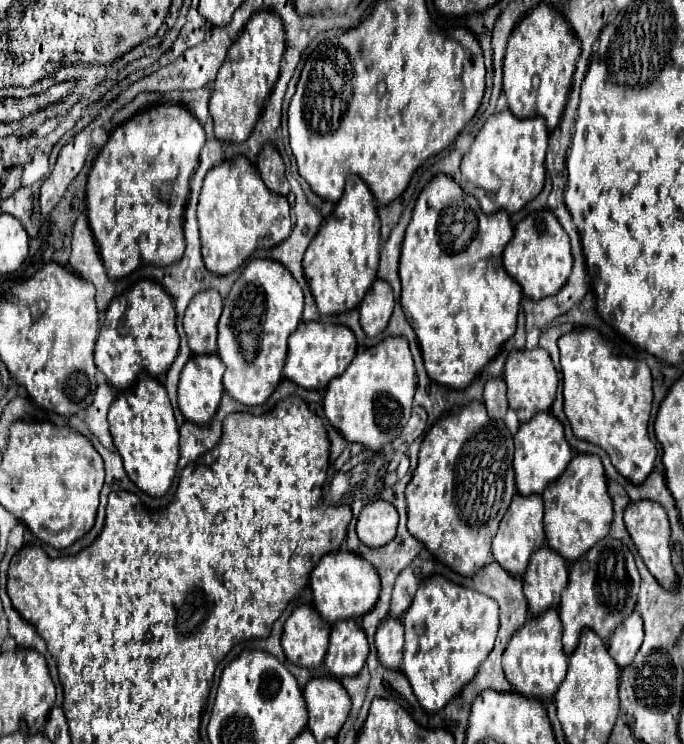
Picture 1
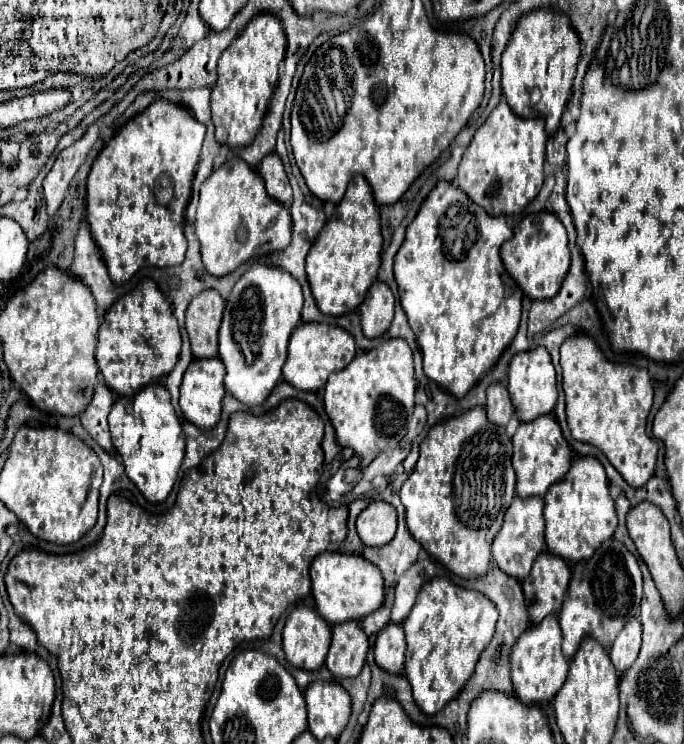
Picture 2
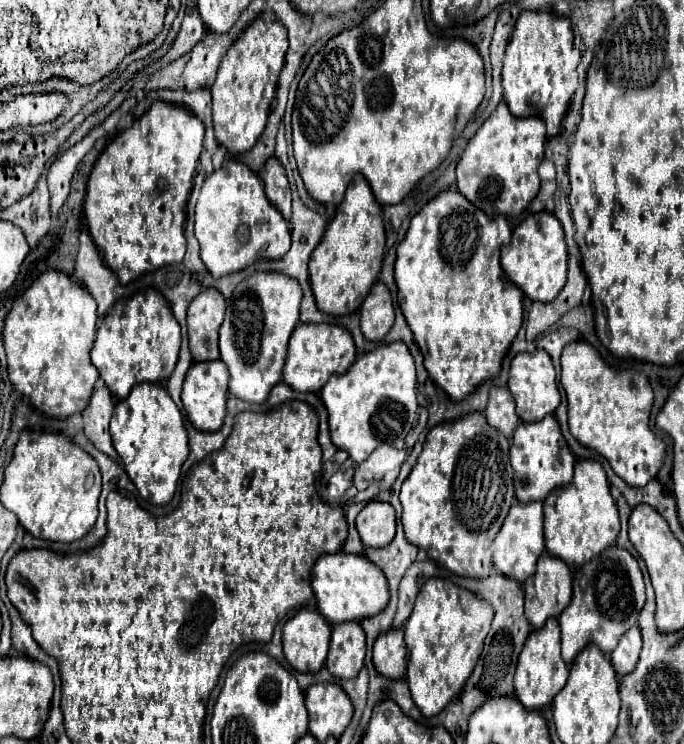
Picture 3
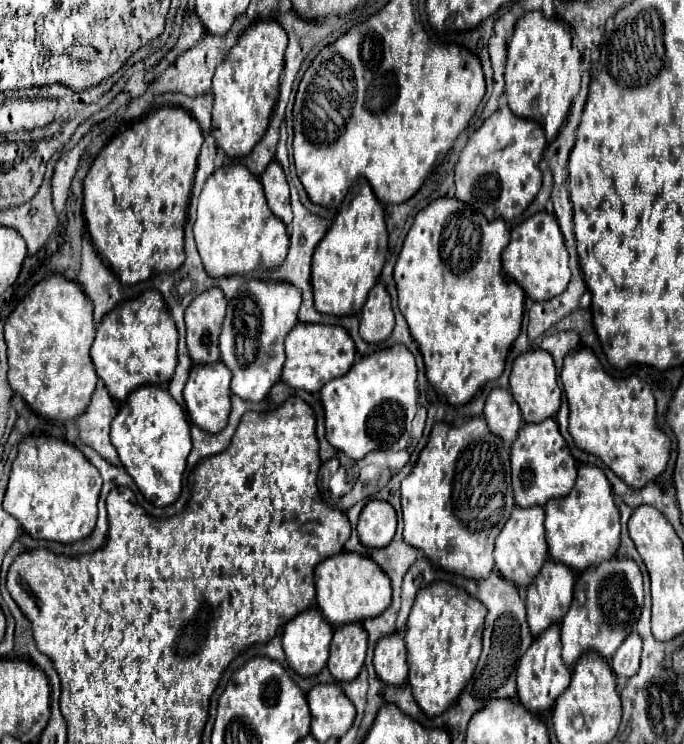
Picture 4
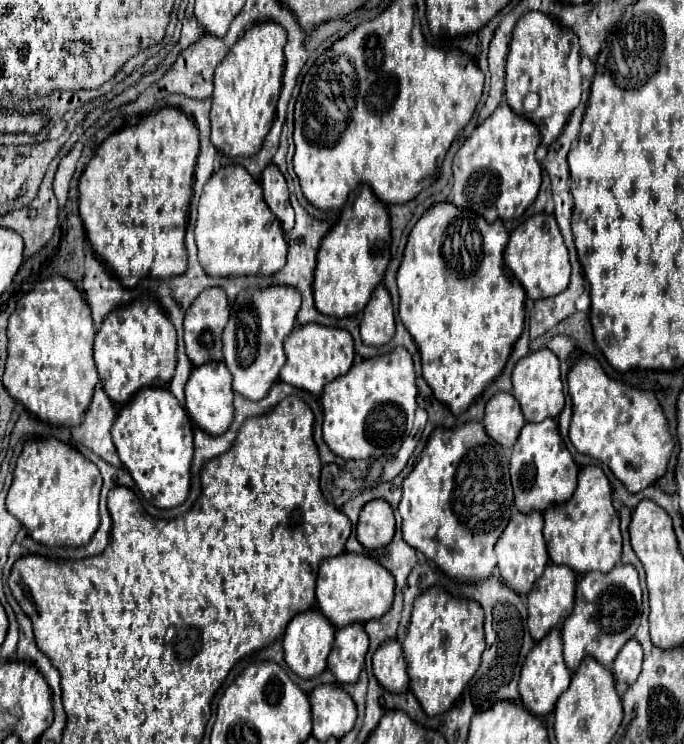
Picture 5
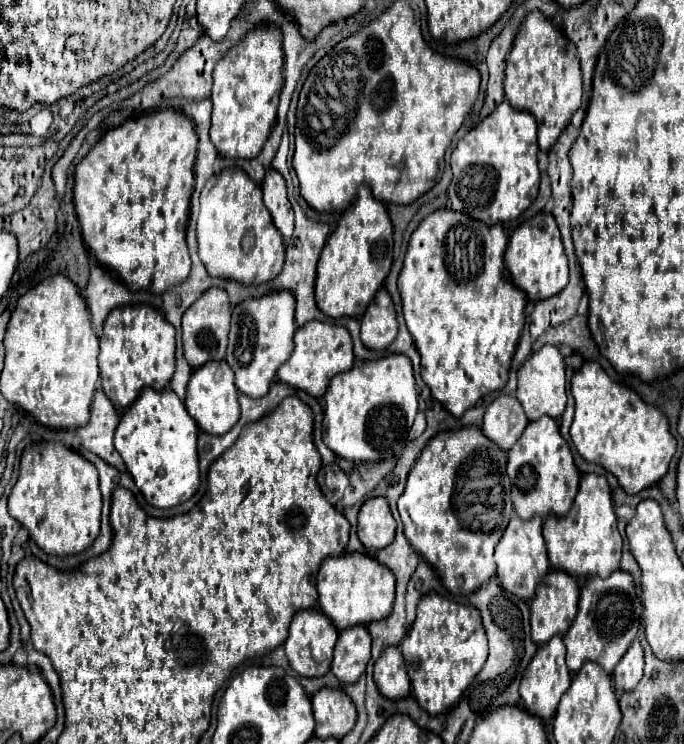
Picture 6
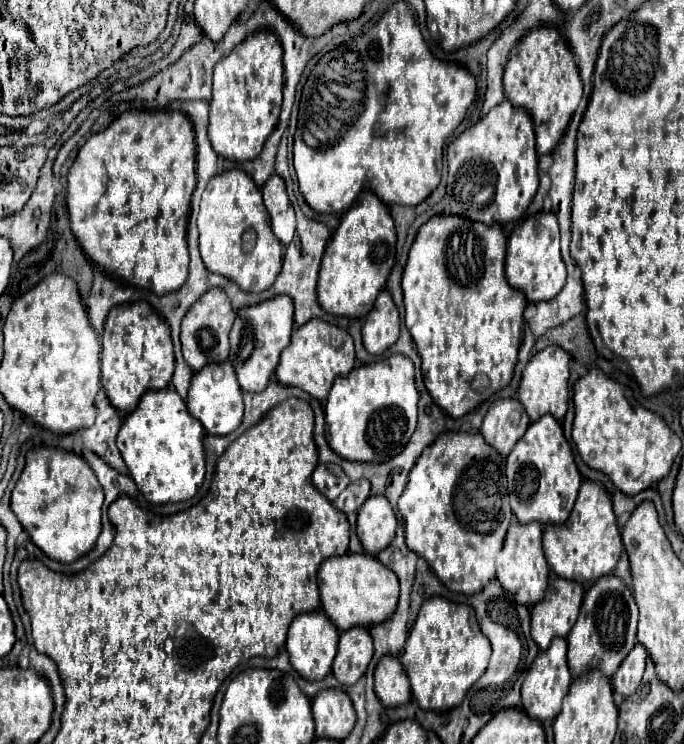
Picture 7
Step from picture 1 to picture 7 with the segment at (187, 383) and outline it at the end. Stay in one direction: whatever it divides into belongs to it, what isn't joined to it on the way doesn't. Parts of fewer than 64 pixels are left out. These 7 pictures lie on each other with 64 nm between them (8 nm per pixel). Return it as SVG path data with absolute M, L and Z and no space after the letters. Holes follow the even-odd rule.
M230 362L208 364L200 372L194 372L186 404L188 404L190 414L200 420L200 424L204 426L204 430L208 434L224 436L224 434L230 434L232 430L236 430L242 422L244 404L242 404L242 390L238 386L232 364Z

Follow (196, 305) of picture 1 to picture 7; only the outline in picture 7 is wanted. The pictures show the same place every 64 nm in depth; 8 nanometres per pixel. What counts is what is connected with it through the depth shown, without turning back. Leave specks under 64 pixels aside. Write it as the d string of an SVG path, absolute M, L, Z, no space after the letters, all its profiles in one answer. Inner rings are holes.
M210 288L184 316L182 320L182 354L184 360L190 364L190 368L194 368L194 372L198 372L200 368L204 368L210 362L224 362L228 360L228 334L234 322L234 310L230 306L230 300L226 296L226 292L222 288Z

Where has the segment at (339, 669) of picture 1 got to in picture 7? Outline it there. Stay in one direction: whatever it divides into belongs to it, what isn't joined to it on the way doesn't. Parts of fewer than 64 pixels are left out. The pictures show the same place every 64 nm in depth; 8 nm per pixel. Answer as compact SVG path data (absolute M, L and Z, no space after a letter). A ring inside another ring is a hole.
M350 628L340 634L338 654L334 658L332 672L340 684L352 686L366 672L372 660L374 648L368 628Z

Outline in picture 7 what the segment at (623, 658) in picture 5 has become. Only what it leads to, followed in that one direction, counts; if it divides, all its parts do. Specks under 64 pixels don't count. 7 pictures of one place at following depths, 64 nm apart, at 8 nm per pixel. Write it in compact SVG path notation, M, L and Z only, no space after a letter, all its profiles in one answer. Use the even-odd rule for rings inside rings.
M636 642L612 678L616 692L620 692L622 696L632 696L636 692L644 674L646 656L646 648L640 642Z

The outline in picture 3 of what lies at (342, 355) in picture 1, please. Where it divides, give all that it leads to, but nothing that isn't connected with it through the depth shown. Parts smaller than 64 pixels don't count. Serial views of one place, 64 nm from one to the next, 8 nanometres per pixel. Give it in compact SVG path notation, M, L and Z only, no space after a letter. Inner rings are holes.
M298 324L290 336L288 358L284 364L284 382L298 392L318 392L332 374L346 372L354 362L356 348L350 332L336 324Z

